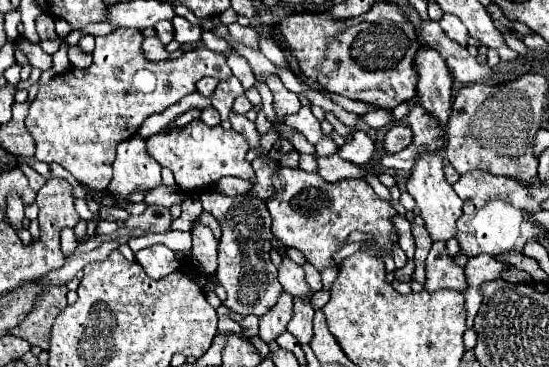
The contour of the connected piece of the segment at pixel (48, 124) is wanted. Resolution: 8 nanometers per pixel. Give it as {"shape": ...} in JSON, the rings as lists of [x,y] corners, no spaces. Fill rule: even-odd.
{"shape":[[[118,28],[106,36],[98,36],[92,66],[88,66],[86,70],[66,70],[54,76],[46,86],[40,86],[38,96],[30,104],[30,112],[26,118],[26,128],[32,134],[36,146],[36,154],[34,154],[36,160],[48,164],[56,162],[62,168],[66,168],[78,182],[84,182],[90,188],[102,192],[106,190],[112,178],[112,162],[116,158],[118,142],[132,138],[148,116],[160,114],[168,106],[184,98],[186,94],[192,94],[194,84],[200,78],[214,76],[218,80],[226,80],[228,76],[232,76],[226,56],[212,52],[204,46],[184,52],[176,60],[150,62],[142,52],[142,38],[144,38],[142,32],[136,28],[124,28],[124,30]]]}

